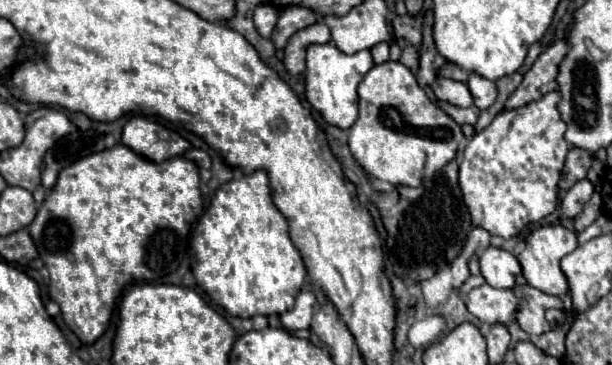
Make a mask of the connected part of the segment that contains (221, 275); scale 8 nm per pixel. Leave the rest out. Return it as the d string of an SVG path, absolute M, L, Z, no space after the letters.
M257 170L249 176L243 176L241 180L231 180L217 190L209 210L199 218L193 230L193 250L193 274L197 284L209 294L215 304L223 306L231 316L239 318L253 318L257 314L283 314L291 310L295 296L299 294L307 276L303 258L289 238L289 224L271 200L265 170Z

